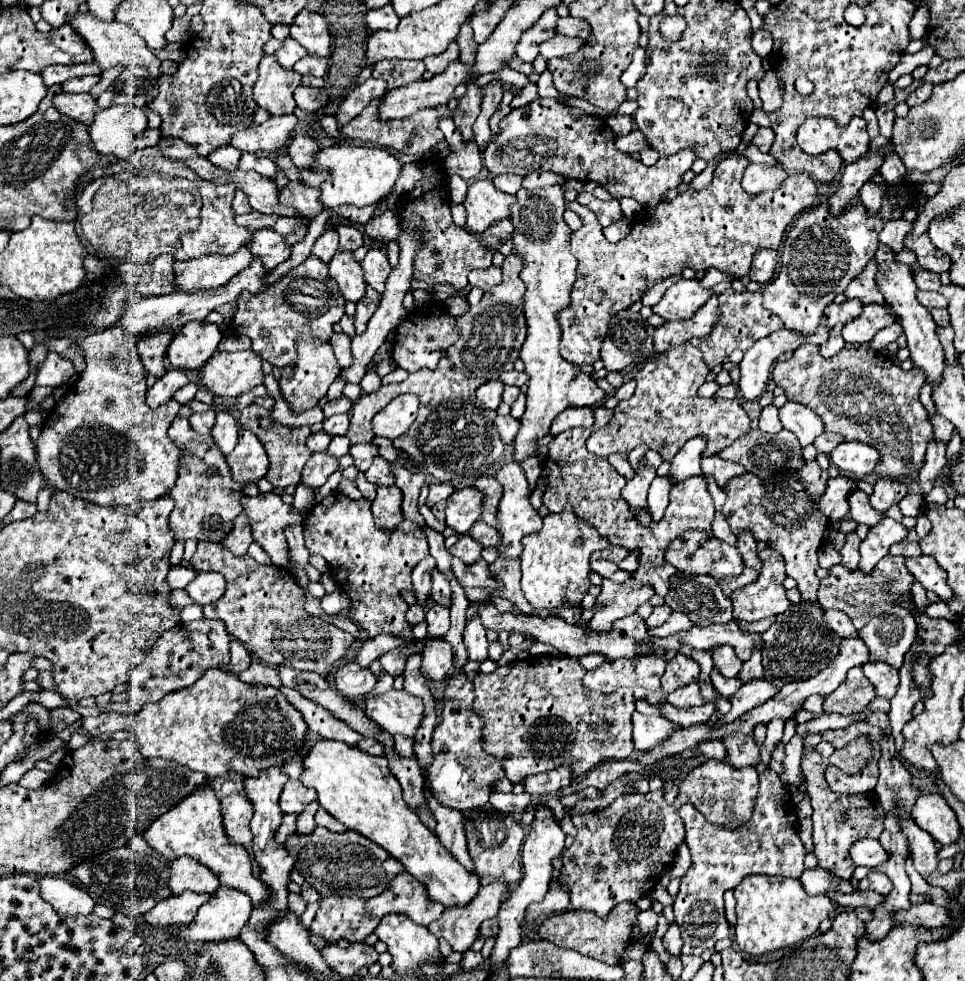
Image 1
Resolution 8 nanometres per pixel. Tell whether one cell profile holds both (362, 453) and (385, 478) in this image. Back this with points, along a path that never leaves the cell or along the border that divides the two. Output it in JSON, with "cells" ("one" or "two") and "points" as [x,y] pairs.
{"cells":"two","points":[[365,473],[371,467],[371,464],[373,463],[375,456],[379,455]]}

